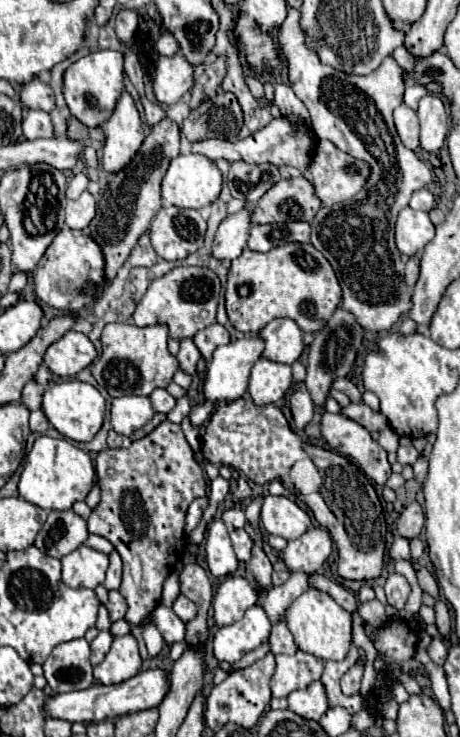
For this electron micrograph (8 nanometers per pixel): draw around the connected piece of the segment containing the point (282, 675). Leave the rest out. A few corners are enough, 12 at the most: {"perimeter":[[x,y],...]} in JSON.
{"perimeter":[[304,651],[276,655],[272,697],[320,679],[324,663]]}

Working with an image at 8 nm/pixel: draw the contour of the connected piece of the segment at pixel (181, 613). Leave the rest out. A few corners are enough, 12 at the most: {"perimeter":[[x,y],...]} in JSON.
{"perimeter":[[178,595],[172,611],[182,621],[196,615],[196,605],[184,595]]}

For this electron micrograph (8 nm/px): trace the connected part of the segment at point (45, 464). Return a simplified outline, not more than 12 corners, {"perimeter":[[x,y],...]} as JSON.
{"perimeter":[[38,437],[18,481],[22,499],[72,509],[94,485],[86,451]]}

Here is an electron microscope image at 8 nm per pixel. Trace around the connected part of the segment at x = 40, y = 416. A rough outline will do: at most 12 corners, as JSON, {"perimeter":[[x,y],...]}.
{"perimeter":[[40,409],[30,411],[30,429],[44,433],[48,419]]}

